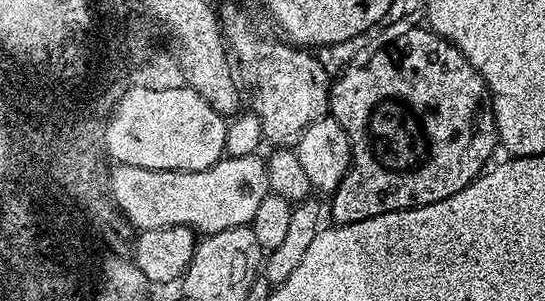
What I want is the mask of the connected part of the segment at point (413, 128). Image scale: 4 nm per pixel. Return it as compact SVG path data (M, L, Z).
M427 26L408 30L406 34L402 34L400 38L373 54L368 60L348 66L337 80L335 77L330 88L330 115L340 123L342 130L346 130L346 138L352 143L352 164L348 167L342 182L330 196L333 225L353 224L362 222L366 218L374 218L378 214L390 214L398 210L410 210L430 206L434 202L442 202L442 198L450 198L450 194L458 194L458 190L462 190L470 181L481 175L486 165L493 159L491 156L498 152L496 119L490 107L490 93L484 86L484 79L449 40L444 40Z

